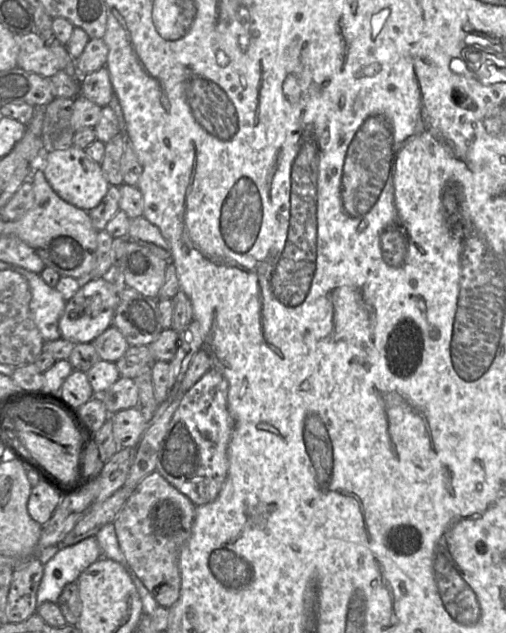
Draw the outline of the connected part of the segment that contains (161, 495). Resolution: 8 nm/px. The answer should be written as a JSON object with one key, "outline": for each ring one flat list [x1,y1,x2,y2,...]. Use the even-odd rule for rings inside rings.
{"outline":[[153,471,138,483,112,522,129,567,165,609,170,609,180,596,179,557,192,535,195,514,196,506]]}

